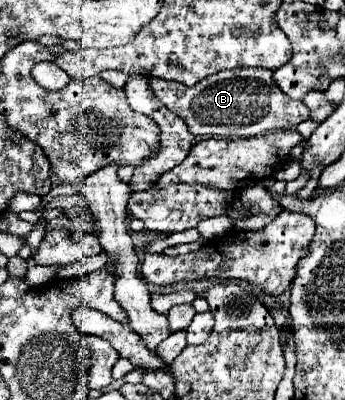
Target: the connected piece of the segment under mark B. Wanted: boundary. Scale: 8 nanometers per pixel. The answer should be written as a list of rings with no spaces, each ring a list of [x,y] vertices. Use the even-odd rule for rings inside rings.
[[[262,68],[222,70],[218,74],[204,78],[192,88],[154,77],[149,81],[149,87],[154,95],[168,110],[178,114],[188,124],[188,130],[196,136],[252,138],[252,136],[266,134],[270,130],[296,128],[296,124],[308,120],[310,110],[300,100],[290,100],[278,88],[266,92],[266,84],[274,86],[272,72]],[[192,100],[194,100],[194,112],[192,112]]]

